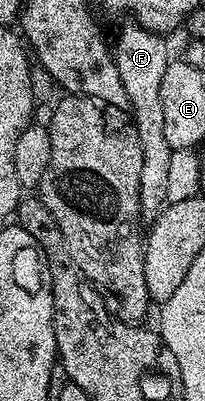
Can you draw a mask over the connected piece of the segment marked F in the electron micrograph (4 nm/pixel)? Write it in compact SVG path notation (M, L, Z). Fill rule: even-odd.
M128 21L120 31L116 43L114 39L114 58L118 77L122 77L122 85L126 89L130 118L138 129L138 141L142 145L142 173L138 173L138 197L140 198L140 214L145 220L151 221L160 216L160 210L168 203L166 189L168 187L168 170L170 169L170 157L173 149L166 142L166 132L162 128L166 126L166 116L162 114L162 77L166 73L166 65L170 61L165 36L156 35L153 31L147 31L141 23Z

